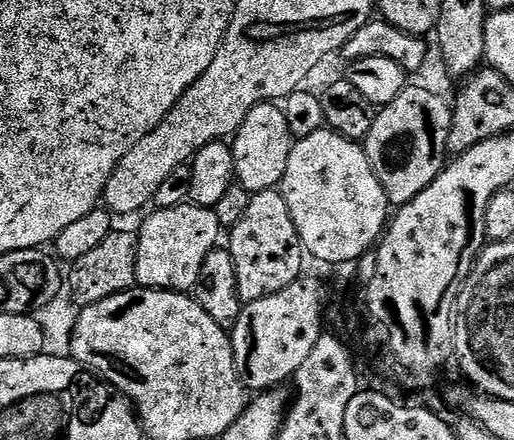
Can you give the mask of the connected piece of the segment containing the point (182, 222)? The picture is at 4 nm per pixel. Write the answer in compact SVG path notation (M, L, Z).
M183 203L169 207L161 207L146 222L138 233L138 251L140 260L138 263L139 286L147 289L169 289L171 291L190 291L201 282L202 268L208 259L208 255L219 244L218 241L218 217L213 208Z

